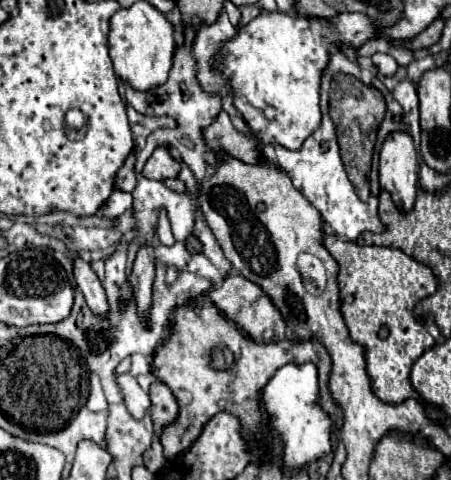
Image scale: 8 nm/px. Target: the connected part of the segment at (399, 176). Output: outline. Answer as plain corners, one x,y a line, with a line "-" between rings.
404,131
386,137
380,149
380,185
386,189
400,211
410,211
416,199
418,153
414,141

